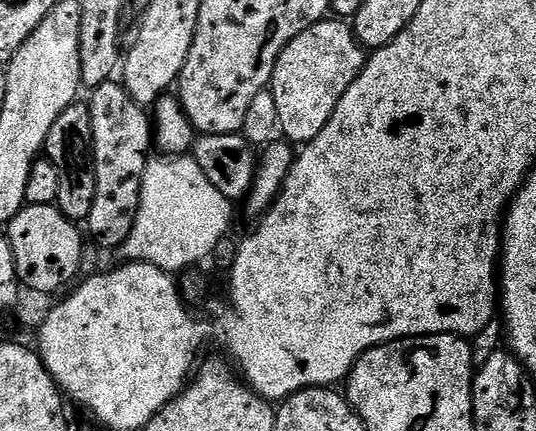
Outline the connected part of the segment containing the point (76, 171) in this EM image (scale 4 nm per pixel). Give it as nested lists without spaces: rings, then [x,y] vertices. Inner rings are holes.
[[[74,103],[53,123],[49,129],[45,157],[56,166],[57,178],[60,180],[58,201],[56,206],[76,223],[86,222],[89,210],[93,207],[96,197],[96,177],[90,159],[90,131],[89,111],[85,103]]]

